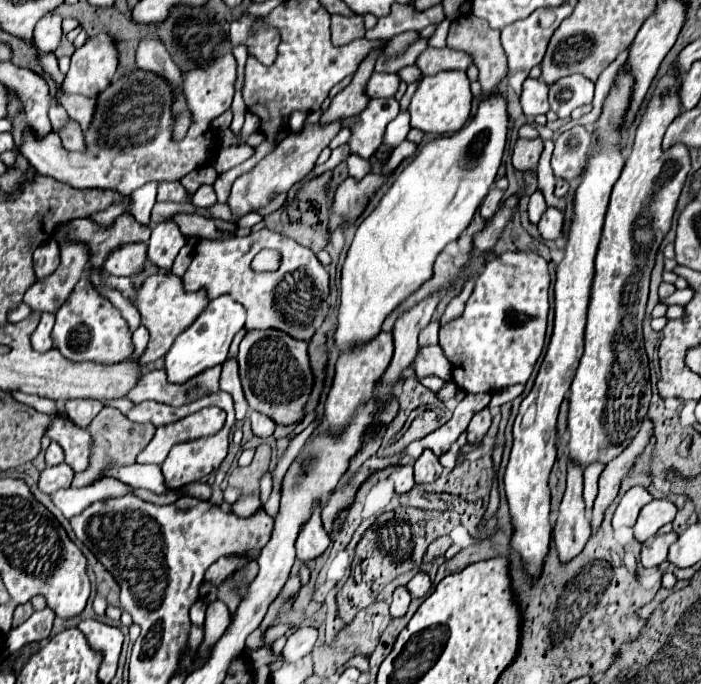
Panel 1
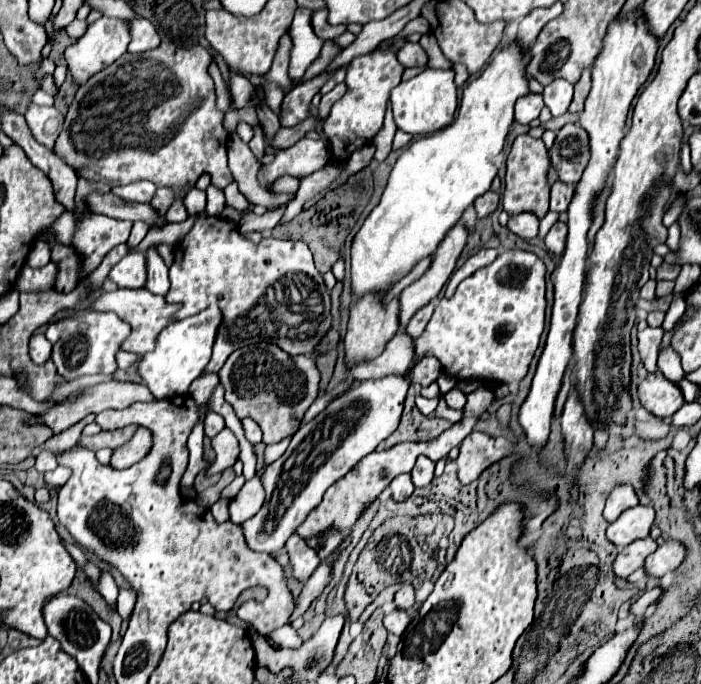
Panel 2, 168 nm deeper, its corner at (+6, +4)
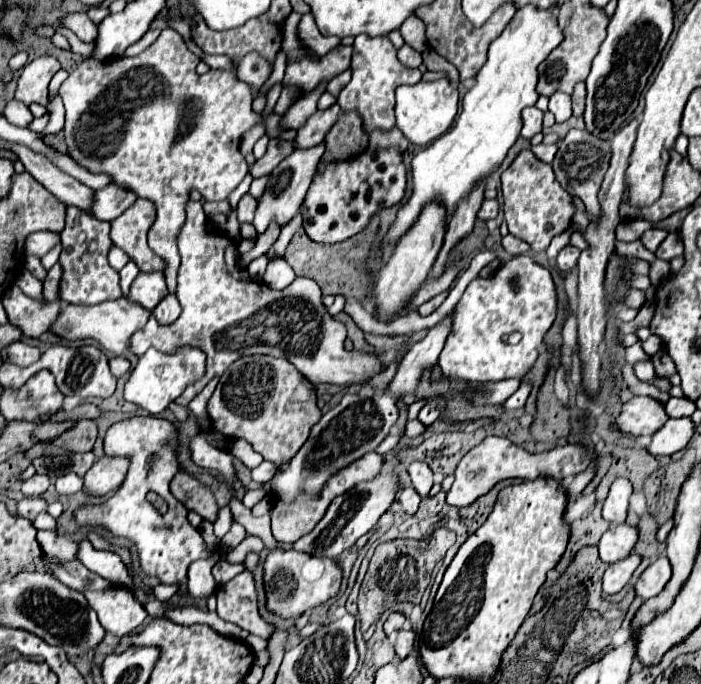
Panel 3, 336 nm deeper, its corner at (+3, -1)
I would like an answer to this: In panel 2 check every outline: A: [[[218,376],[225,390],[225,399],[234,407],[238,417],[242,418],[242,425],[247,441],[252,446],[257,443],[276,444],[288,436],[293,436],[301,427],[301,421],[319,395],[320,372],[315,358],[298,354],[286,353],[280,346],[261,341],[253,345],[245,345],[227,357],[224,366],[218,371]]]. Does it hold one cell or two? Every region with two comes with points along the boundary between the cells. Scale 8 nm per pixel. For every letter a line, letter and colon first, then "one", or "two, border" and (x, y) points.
A: two, border (242, 418), (249, 416), (259, 426), (263, 440)

